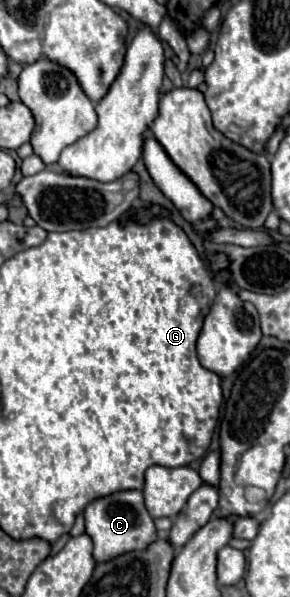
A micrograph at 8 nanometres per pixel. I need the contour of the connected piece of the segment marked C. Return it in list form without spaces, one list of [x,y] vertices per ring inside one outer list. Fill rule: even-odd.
[[[140,490],[114,492],[110,496],[94,500],[84,510],[84,518],[86,518],[86,534],[94,542],[94,560],[96,562],[108,562],[126,552],[144,550],[150,542],[154,542],[158,538],[154,518],[148,514],[146,504],[144,504],[144,494]]]

